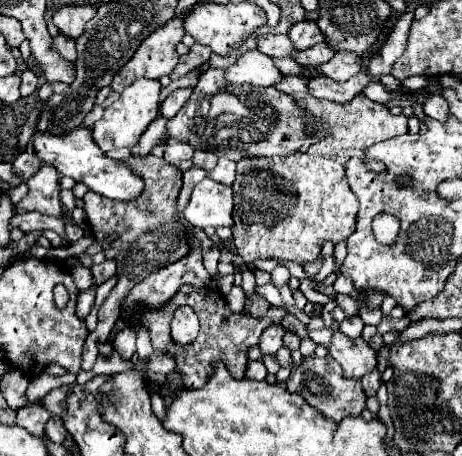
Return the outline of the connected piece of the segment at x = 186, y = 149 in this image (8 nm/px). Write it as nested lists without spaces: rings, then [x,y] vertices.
[[[170,138],[166,142],[166,152],[164,152],[164,160],[168,160],[170,164],[174,166],[180,166],[184,160],[190,160],[192,158],[192,152],[194,148],[190,144],[184,144],[180,140],[174,140]]]

